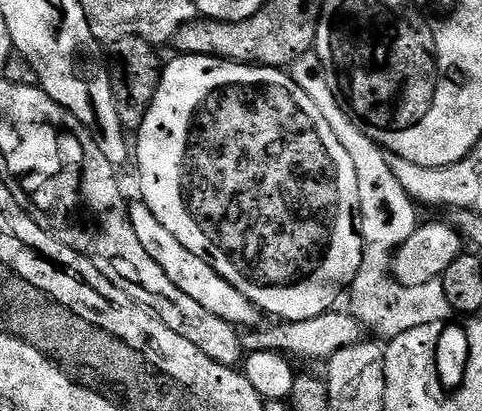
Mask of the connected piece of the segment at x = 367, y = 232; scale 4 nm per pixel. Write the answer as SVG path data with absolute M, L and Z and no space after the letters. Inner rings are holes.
M316 53L300 57L293 64L294 80L316 101L316 109L324 113L324 121L332 125L332 133L336 133L336 141L344 145L348 157L352 157L352 165L356 165L356 177L360 185L360 230L362 233L362 264L358 276L348 288L350 295L349 314L353 315L363 328L375 331L377 338L389 341L400 337L400 333L408 333L408 329L420 329L420 325L445 323L455 314L454 306L448 301L441 282L425 283L419 287L406 287L398 282L392 274L394 255L412 233L420 226L419 208L410 194L396 181L396 173L388 166L387 152L379 147L373 139L364 134L350 118L350 114L342 108L341 101L332 93L332 85L328 85L328 73L324 73L324 65Z

